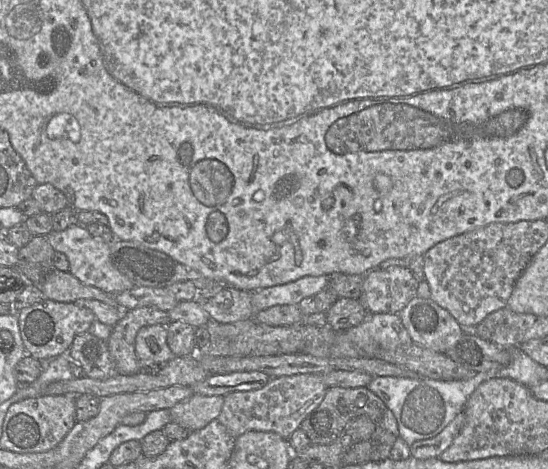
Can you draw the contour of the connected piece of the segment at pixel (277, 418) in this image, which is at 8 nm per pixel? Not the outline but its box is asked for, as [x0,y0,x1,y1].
[218,374,327,441]

